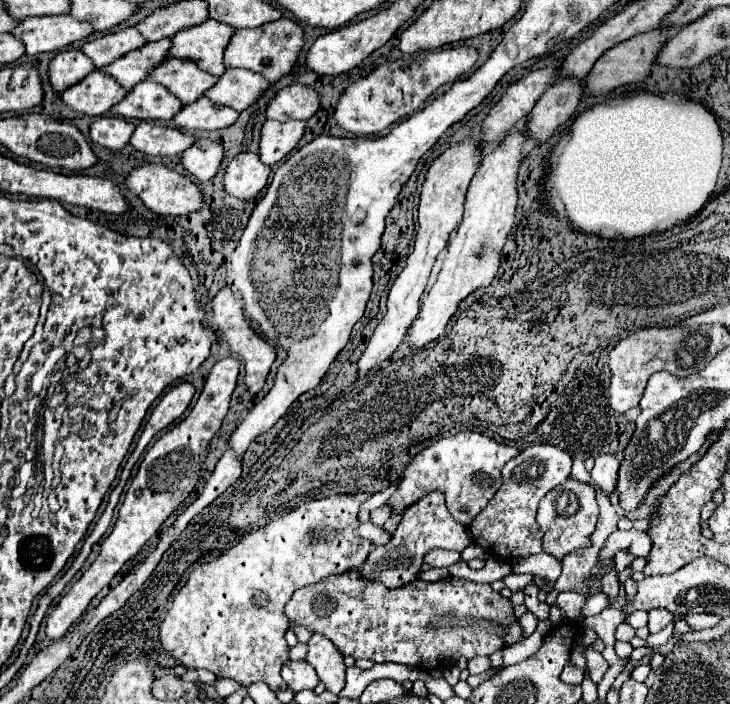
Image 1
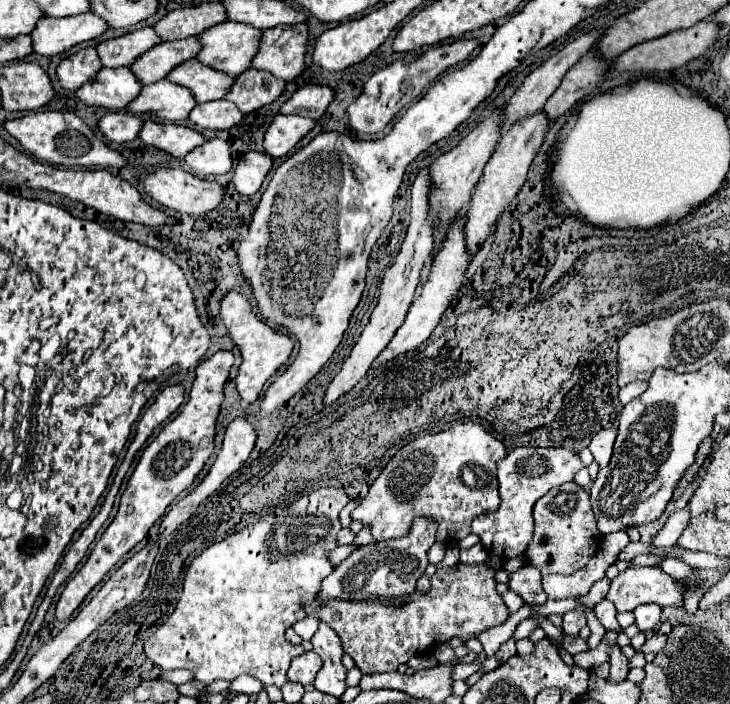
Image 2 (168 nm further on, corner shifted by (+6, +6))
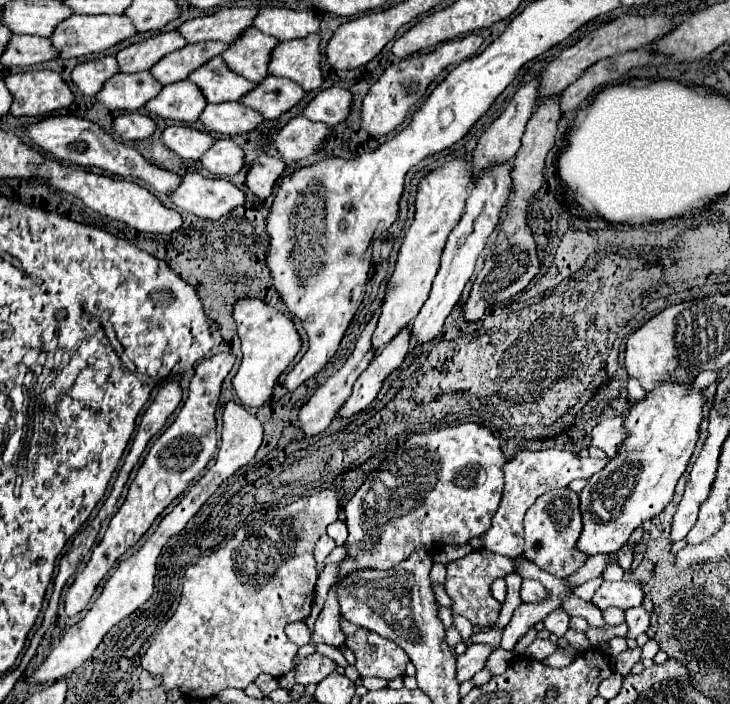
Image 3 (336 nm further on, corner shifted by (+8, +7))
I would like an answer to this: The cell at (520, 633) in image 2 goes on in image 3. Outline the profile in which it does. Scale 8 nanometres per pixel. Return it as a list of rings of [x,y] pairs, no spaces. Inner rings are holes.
[[[562,608],[550,612],[550,614],[544,618],[544,626],[546,626],[552,634],[556,634],[556,636],[564,636],[564,632],[569,629],[569,622],[570,616],[564,612]]]

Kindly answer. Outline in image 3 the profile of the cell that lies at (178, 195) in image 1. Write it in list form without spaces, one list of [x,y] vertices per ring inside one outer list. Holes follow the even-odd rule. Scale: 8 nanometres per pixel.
[[[188,172],[168,198],[178,210],[192,212],[206,220],[218,220],[238,204],[244,204],[244,194],[232,182],[206,178],[200,172]]]

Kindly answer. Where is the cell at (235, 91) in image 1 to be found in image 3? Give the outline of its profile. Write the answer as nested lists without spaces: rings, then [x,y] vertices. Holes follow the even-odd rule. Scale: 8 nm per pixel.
[[[268,74],[248,96],[242,96],[240,102],[264,118],[276,120],[280,114],[290,110],[306,92],[292,80]]]

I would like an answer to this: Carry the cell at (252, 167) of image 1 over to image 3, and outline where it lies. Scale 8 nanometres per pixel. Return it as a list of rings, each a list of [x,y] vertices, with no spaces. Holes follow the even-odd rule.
[[[260,156],[252,168],[246,174],[246,186],[250,192],[254,192],[258,198],[268,198],[272,192],[274,182],[282,176],[286,164],[280,158],[272,156]]]

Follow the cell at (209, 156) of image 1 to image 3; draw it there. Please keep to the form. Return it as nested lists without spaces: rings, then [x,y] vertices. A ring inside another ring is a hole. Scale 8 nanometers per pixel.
[[[216,140],[208,152],[200,158],[200,164],[214,176],[226,178],[236,174],[244,166],[244,152],[232,140]]]

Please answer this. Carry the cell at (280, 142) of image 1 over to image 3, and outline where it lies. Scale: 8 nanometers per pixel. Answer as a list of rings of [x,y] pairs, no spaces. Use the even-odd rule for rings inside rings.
[[[296,116],[288,120],[286,126],[274,136],[274,146],[280,152],[280,158],[290,164],[312,154],[330,134],[330,126],[322,122],[312,122],[304,116]]]

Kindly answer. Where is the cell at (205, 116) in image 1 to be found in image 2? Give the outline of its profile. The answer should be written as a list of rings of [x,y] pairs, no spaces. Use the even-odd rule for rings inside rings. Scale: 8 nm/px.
[[[218,99],[218,101],[208,101],[202,105],[196,105],[188,117],[188,121],[200,129],[214,129],[214,131],[224,131],[232,129],[242,121],[244,113],[228,99]]]

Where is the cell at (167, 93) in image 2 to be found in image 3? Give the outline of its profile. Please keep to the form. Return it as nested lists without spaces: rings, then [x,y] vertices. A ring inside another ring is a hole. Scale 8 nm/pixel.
[[[190,80],[162,86],[158,96],[148,100],[148,104],[144,106],[144,110],[150,114],[186,124],[194,124],[204,108],[206,98],[198,90],[198,86],[194,86]]]

